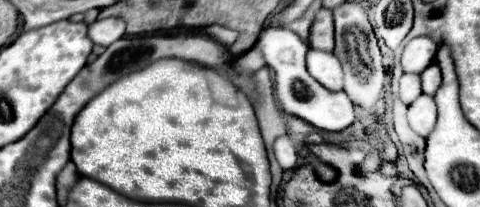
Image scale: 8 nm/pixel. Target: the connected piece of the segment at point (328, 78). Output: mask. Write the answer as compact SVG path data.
M310 49L308 57L308 73L326 89L342 91L342 65L332 53Z

